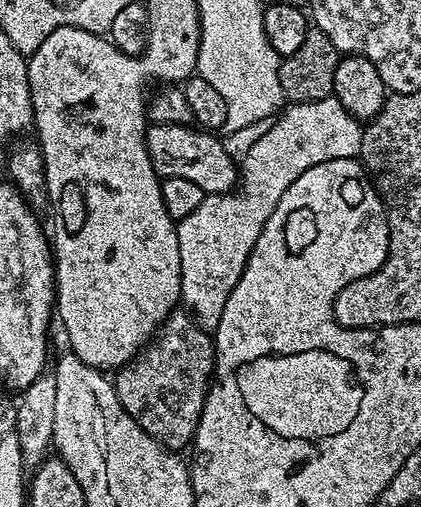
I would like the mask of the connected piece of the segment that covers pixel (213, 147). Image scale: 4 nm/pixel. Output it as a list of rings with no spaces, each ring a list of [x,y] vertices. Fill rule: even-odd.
[[[153,123],[145,132],[145,144],[149,146],[157,175],[166,179],[184,177],[186,181],[195,181],[199,189],[211,195],[223,195],[238,186],[238,164],[227,155],[216,134],[183,123]]]

